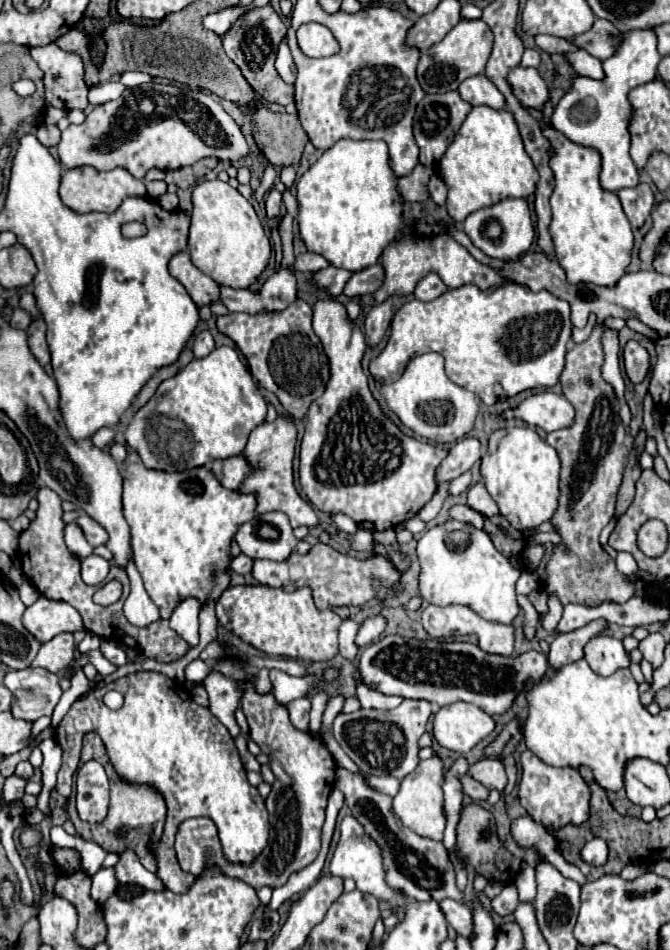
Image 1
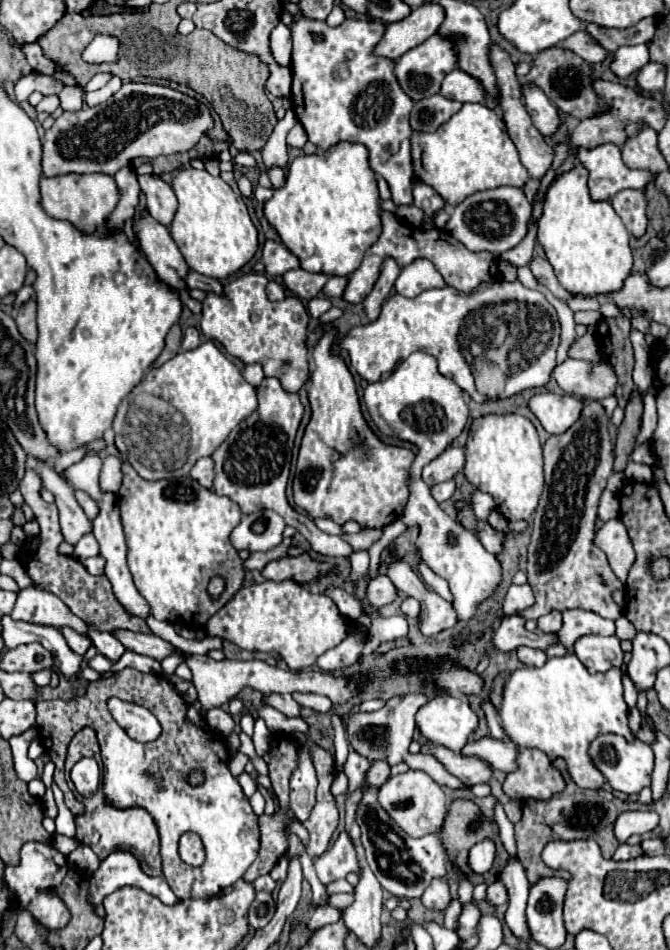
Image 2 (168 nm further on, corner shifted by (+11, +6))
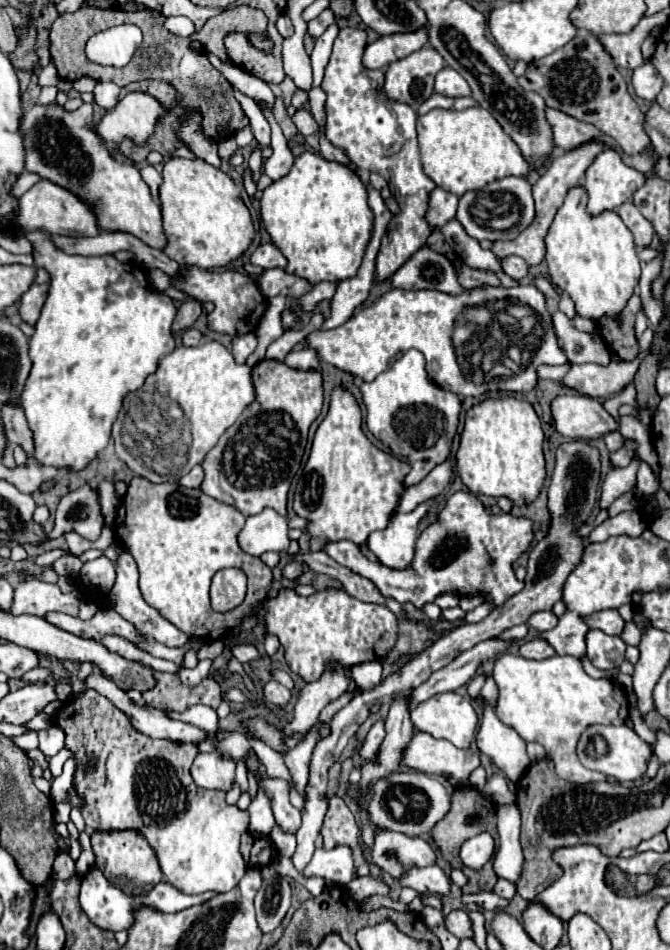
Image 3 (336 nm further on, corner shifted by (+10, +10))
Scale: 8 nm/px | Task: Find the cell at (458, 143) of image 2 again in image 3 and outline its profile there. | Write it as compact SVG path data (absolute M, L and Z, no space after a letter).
M480 106L462 112L432 110L417 117L416 130L424 174L434 180L436 186L456 196L462 196L468 190L480 190L488 182L506 176L528 176L530 172L516 142L502 130L494 116Z

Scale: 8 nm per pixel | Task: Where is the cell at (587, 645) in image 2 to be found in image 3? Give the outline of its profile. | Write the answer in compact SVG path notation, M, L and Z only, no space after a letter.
M588 630L586 656L598 670L614 670L624 662L626 644L620 636L608 636L600 630Z

